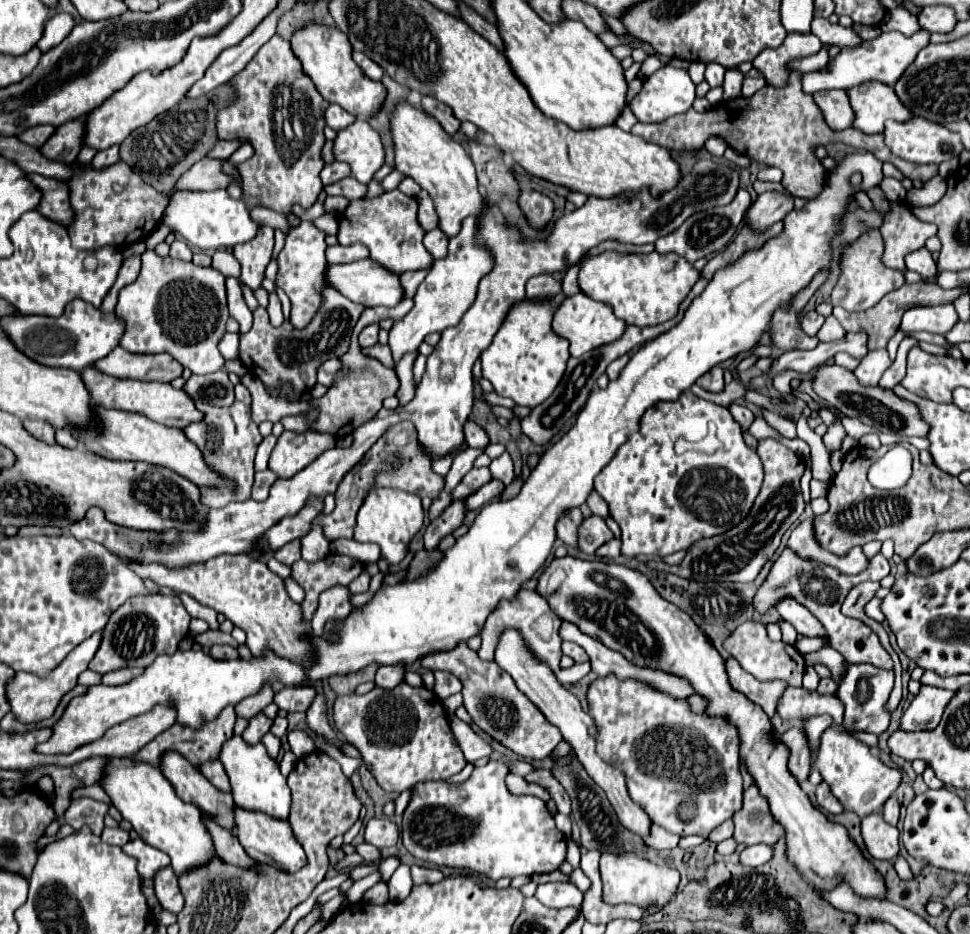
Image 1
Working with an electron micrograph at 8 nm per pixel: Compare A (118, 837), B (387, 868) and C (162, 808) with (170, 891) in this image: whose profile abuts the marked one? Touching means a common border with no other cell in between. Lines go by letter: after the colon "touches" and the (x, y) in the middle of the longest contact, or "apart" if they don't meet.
A: apart
B: apart
C: touches (173, 871)

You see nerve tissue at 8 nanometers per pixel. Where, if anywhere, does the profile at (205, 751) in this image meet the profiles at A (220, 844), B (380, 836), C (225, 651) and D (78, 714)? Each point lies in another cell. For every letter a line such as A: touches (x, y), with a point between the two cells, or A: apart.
A: apart
B: apart
C: apart
D: touches (205, 721)

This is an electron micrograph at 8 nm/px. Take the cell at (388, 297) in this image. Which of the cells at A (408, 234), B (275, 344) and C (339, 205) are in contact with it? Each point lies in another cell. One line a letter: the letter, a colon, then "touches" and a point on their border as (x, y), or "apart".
A: touches (383, 266)
B: touches (347, 297)
C: apart

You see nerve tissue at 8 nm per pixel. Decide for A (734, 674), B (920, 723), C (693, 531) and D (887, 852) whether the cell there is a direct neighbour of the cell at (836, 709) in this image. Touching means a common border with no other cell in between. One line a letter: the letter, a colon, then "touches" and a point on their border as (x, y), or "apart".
A: touches (780, 699)
B: apart
C: apart
D: apart

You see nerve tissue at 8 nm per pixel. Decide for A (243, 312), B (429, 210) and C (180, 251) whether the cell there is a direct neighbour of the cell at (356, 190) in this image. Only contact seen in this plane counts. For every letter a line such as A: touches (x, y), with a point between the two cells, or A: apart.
A: apart
B: apart
C: apart

